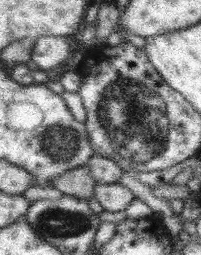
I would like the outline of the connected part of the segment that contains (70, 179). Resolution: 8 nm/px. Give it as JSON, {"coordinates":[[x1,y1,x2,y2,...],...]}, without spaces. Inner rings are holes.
{"coordinates":[[85,164,77,165,77,167,53,177,50,186,57,188,67,196,90,200,93,198,96,184,96,180,93,180,90,174,89,167]]}

